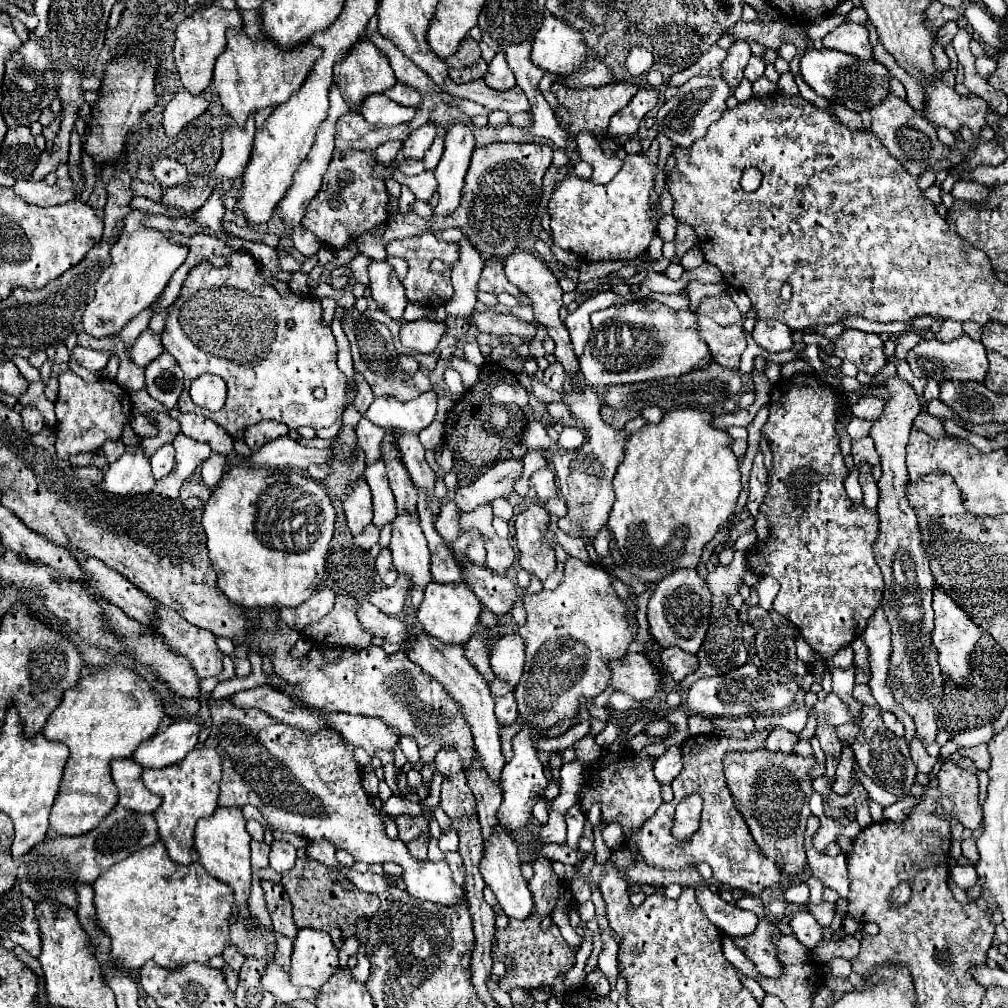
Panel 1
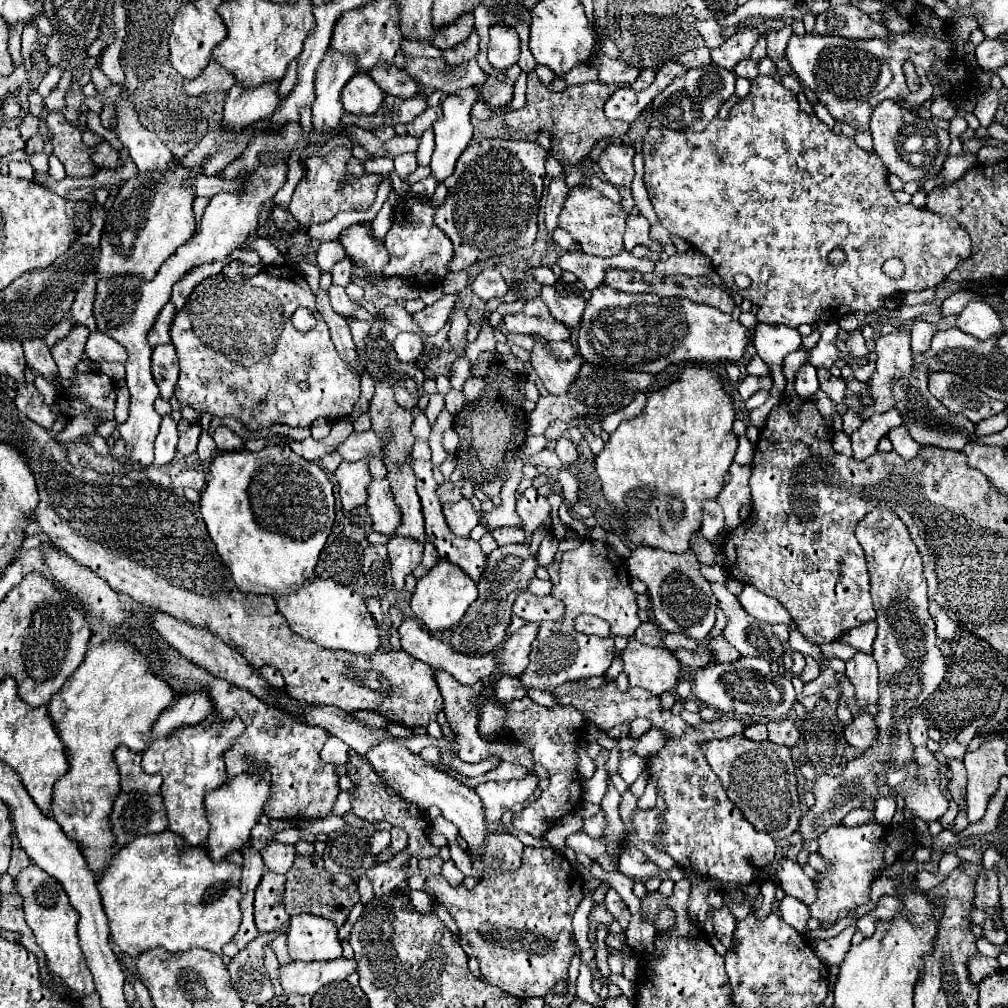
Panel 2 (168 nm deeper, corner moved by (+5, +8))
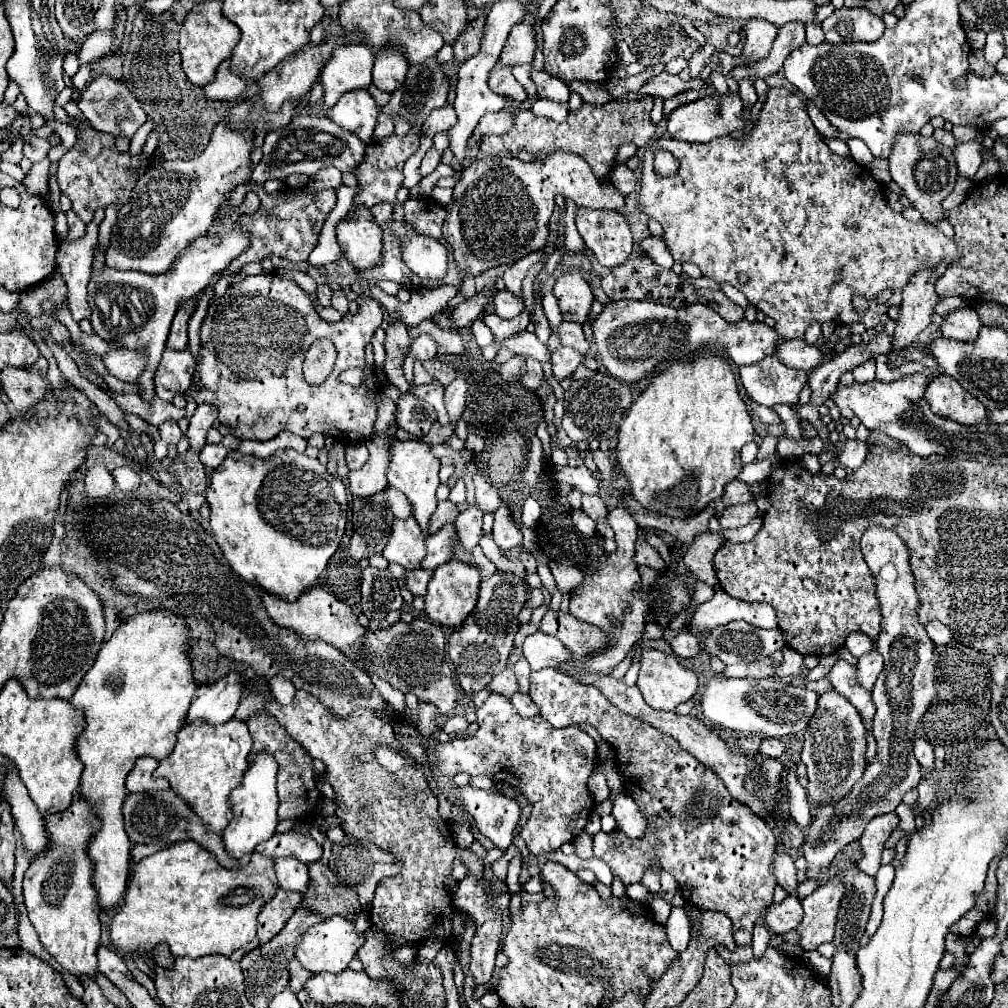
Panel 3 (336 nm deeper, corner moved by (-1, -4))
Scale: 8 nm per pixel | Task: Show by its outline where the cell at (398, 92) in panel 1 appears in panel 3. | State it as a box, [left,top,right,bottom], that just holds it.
[372,45,408,93]

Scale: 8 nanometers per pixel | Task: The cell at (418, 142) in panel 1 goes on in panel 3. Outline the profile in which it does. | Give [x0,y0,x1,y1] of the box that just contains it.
[422,105,456,137]

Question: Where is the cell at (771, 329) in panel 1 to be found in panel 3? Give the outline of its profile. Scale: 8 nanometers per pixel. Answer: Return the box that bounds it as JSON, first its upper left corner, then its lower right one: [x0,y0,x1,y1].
[774,339,822,371]

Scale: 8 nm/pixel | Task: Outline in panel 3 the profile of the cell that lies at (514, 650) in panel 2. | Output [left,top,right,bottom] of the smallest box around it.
[524,631,570,669]

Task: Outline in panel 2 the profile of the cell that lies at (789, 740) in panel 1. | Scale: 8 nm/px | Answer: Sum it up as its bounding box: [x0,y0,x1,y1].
[744,723,768,741]

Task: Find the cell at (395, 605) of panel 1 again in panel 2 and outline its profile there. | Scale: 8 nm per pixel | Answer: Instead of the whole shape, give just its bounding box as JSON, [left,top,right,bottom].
[388,537,422,591]

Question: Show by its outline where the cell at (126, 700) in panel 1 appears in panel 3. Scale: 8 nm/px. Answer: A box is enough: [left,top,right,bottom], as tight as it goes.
[70,609,198,909]

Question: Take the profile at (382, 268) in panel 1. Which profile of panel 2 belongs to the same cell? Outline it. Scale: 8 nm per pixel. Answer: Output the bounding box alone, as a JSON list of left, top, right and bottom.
[338,223,388,281]

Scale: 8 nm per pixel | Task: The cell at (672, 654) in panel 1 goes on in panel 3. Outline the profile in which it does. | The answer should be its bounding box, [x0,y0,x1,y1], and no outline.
[670,633,700,657]

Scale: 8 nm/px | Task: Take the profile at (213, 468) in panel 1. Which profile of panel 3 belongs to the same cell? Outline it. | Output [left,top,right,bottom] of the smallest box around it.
[200,445,228,469]

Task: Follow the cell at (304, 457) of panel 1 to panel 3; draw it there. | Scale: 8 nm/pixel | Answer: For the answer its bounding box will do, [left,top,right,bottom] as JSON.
[388,441,440,533]

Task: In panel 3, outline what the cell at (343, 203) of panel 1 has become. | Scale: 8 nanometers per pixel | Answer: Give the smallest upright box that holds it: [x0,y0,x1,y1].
[354,125,420,207]

